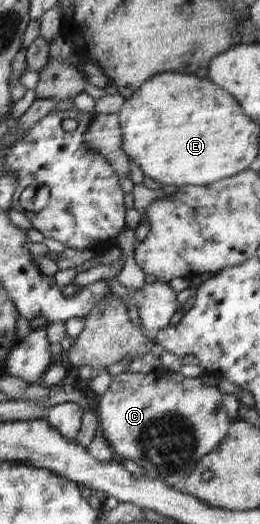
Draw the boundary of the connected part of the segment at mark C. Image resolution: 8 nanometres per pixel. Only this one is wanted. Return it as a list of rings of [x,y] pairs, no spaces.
[[[158,367],[150,373],[130,370],[112,376],[109,389],[97,403],[99,432],[112,445],[118,460],[132,460],[145,470],[151,480],[163,480],[175,490],[183,490],[185,480],[194,471],[198,461],[214,451],[231,429],[231,417],[223,407],[223,393],[216,386],[205,385],[201,378],[185,377],[180,371]]]

